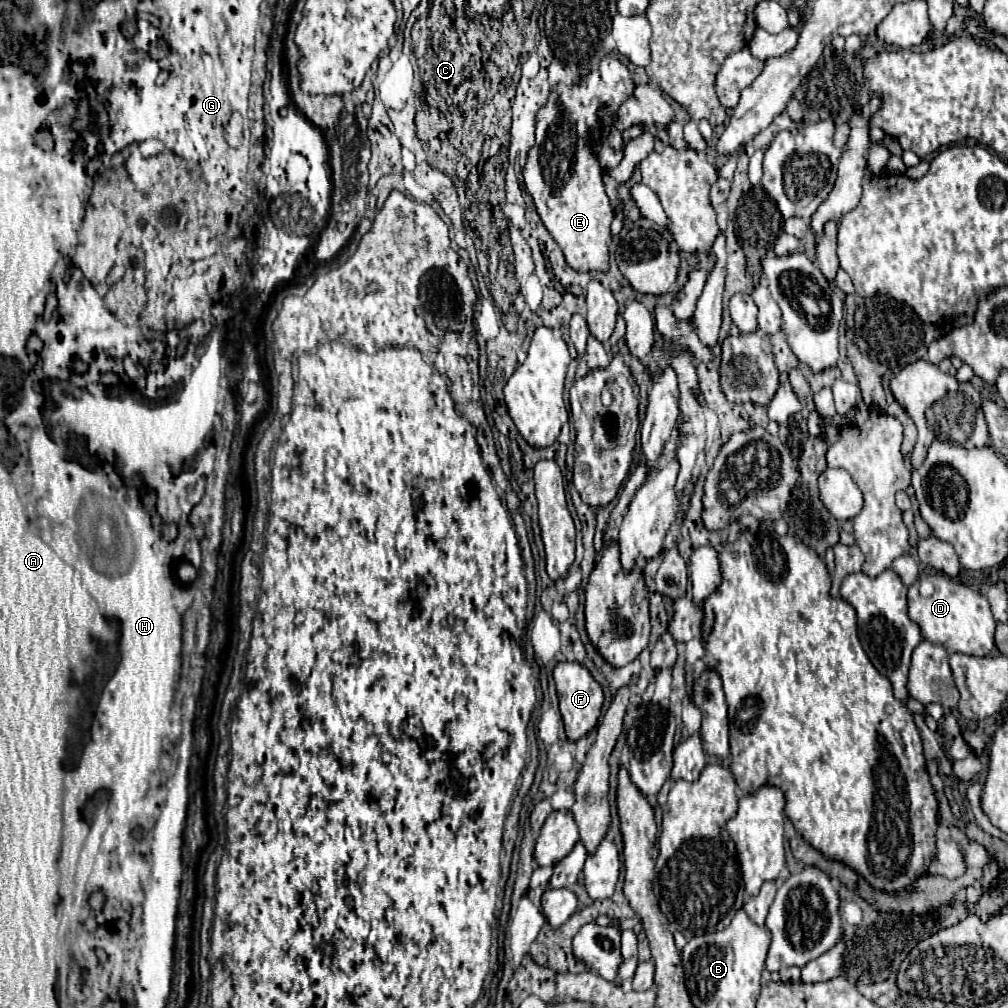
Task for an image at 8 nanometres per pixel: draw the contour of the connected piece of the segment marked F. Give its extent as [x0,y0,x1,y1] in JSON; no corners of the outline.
[554,662,604,740]

